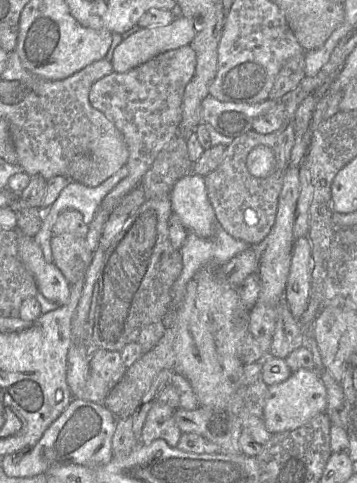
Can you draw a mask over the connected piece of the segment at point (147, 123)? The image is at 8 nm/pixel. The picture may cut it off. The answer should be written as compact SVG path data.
M190 45L166 51L124 73L112 72L97 80L90 88L89 102L101 111L122 133L129 150L128 175L102 200L100 206L111 212L120 200L141 184L144 174L158 153L178 134L182 118L182 101L185 88L196 68L196 53Z

